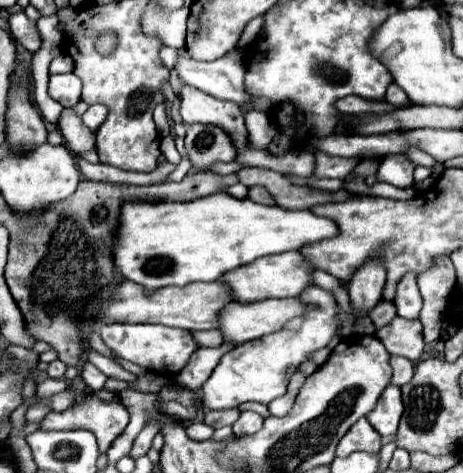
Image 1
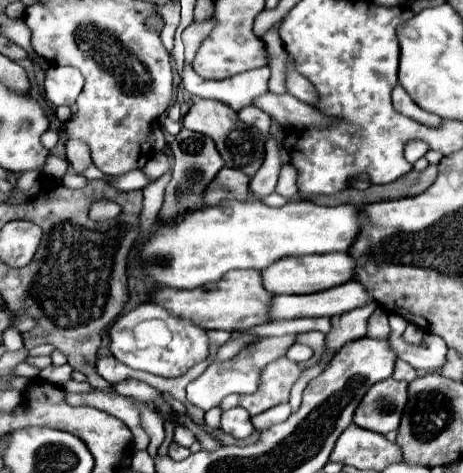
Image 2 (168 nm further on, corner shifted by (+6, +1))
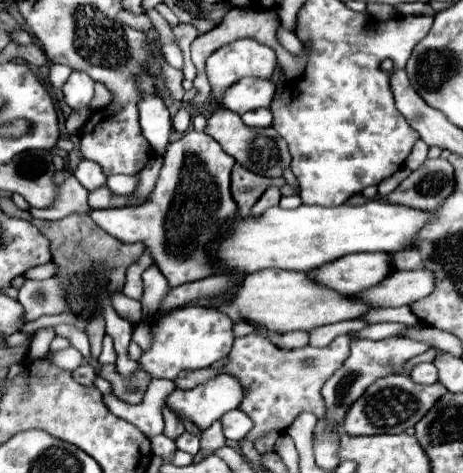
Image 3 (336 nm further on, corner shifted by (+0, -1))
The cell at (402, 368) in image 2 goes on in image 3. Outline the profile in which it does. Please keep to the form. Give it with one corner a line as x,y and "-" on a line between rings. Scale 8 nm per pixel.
420,363
412,369
410,377
416,381
416,383
422,383
422,385
432,385
438,381
438,369
432,365
432,363

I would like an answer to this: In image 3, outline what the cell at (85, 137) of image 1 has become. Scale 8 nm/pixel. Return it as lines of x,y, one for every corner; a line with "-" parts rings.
84,159
78,169
74,171
74,177
80,181
80,185
84,185
88,191
94,191
94,189
100,189
106,185
106,175
104,171
100,169
100,165
96,165
94,161
88,161

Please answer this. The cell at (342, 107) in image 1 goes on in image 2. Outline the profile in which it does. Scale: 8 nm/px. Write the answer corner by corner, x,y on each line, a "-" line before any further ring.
288,59
288,79
286,79
286,85
288,85
288,93
290,95
294,95
296,99
300,99
300,101
304,101
308,105
316,105
320,101
318,91
314,91
314,85
294,71
290,59

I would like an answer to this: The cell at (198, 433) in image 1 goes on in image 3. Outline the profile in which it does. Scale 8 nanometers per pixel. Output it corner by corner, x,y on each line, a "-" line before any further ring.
182,433
178,439
176,439
176,447
180,451
186,451
190,455
196,455
198,449
200,449
200,437
198,435
190,435
190,433

